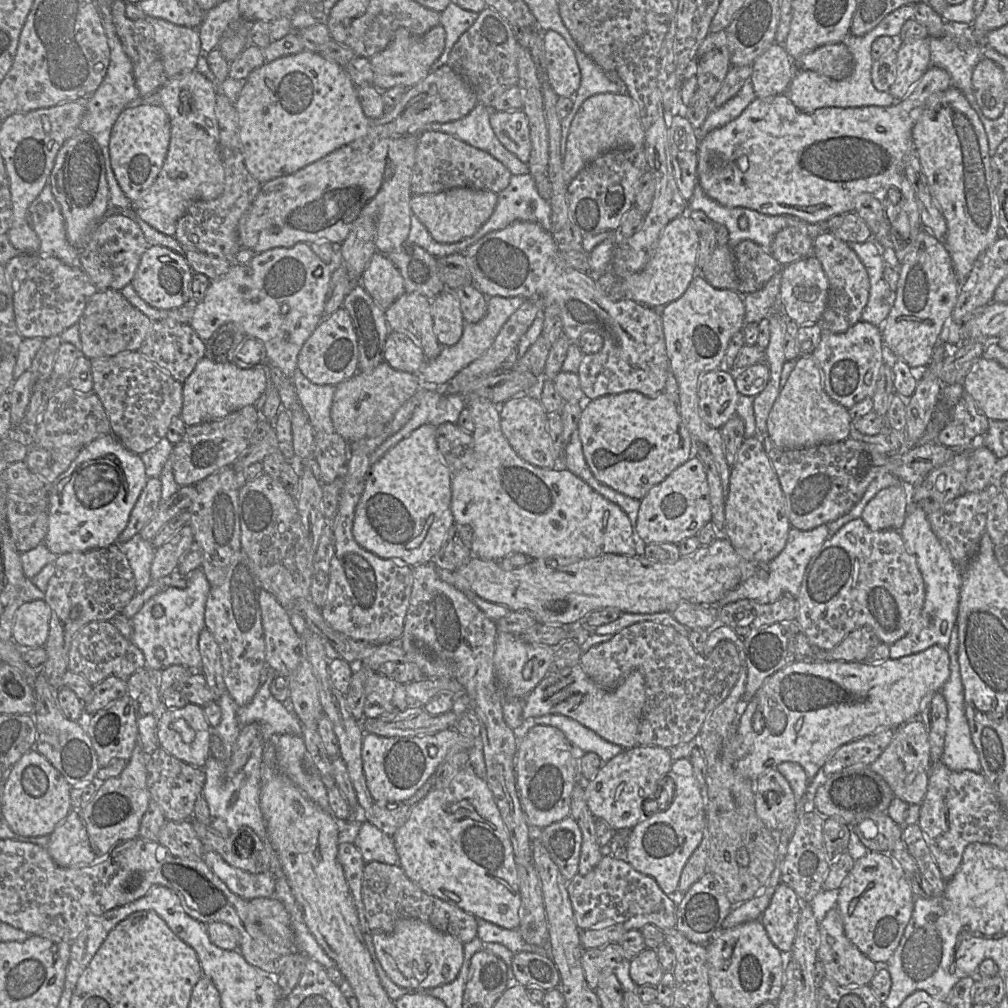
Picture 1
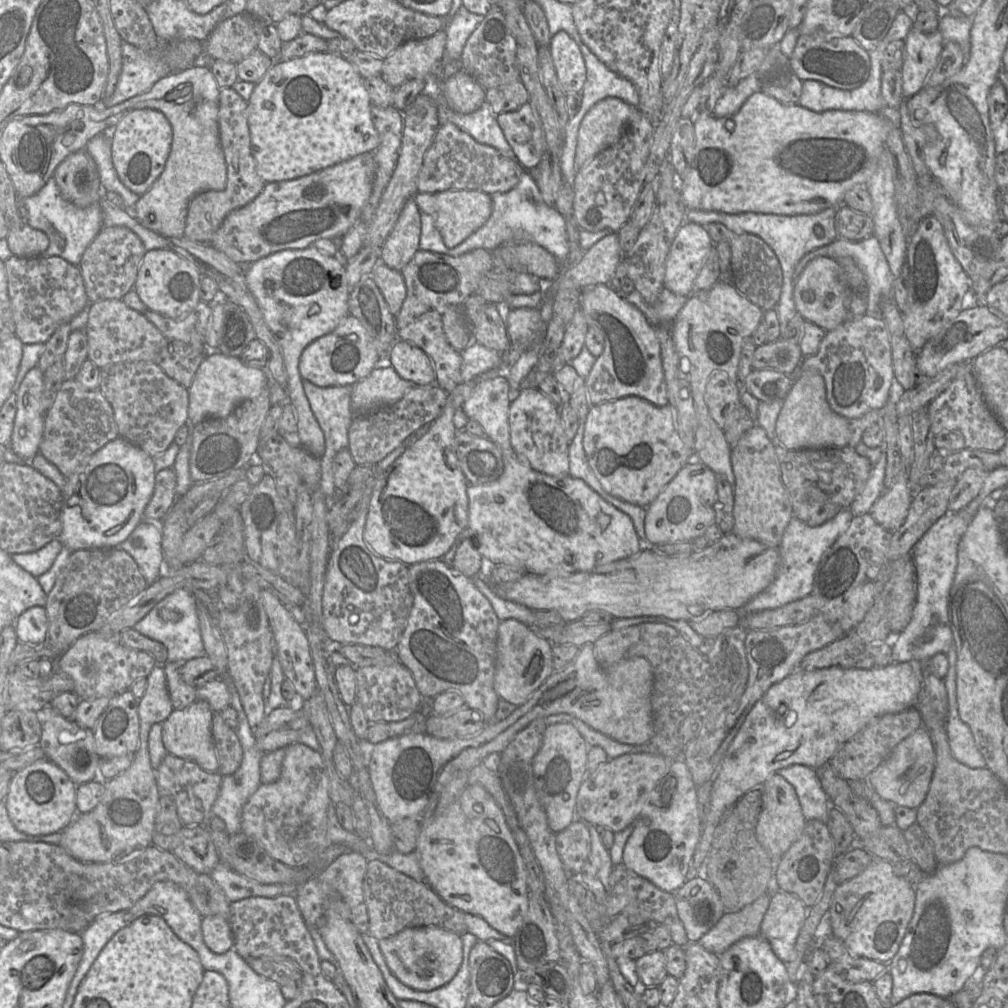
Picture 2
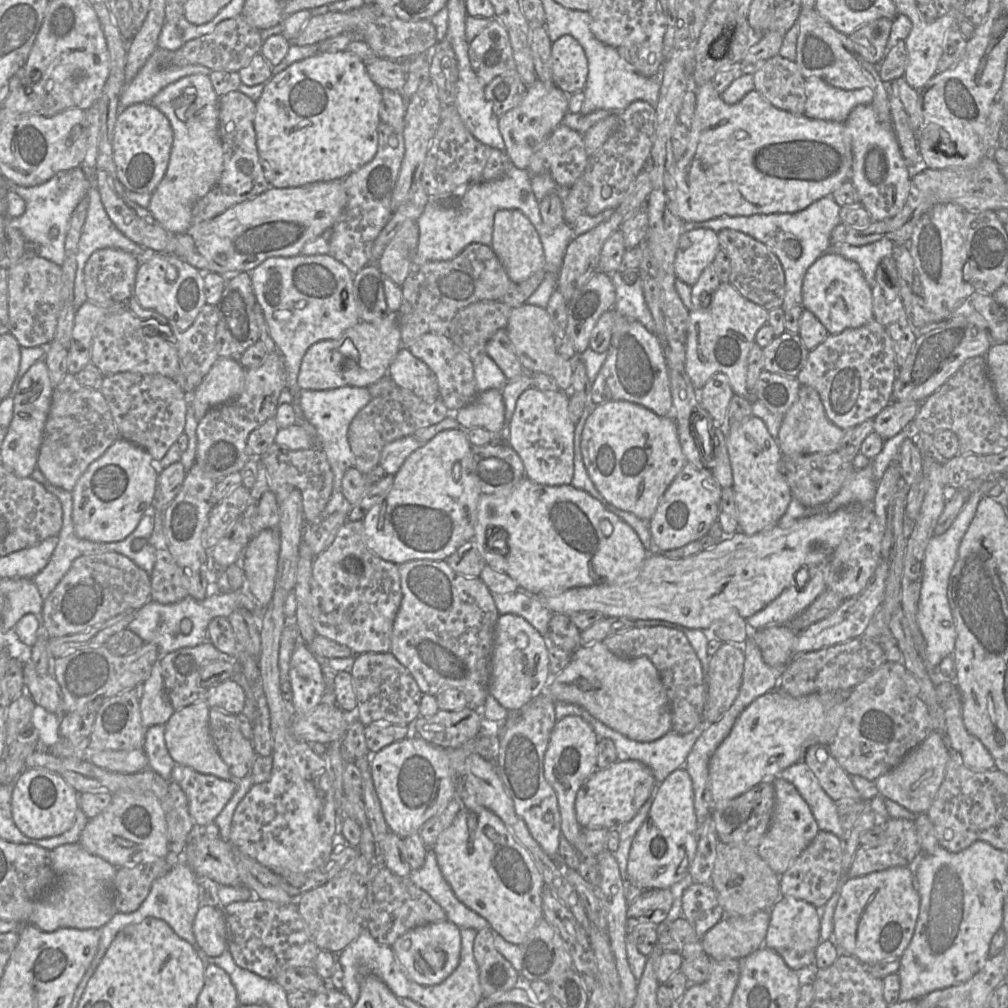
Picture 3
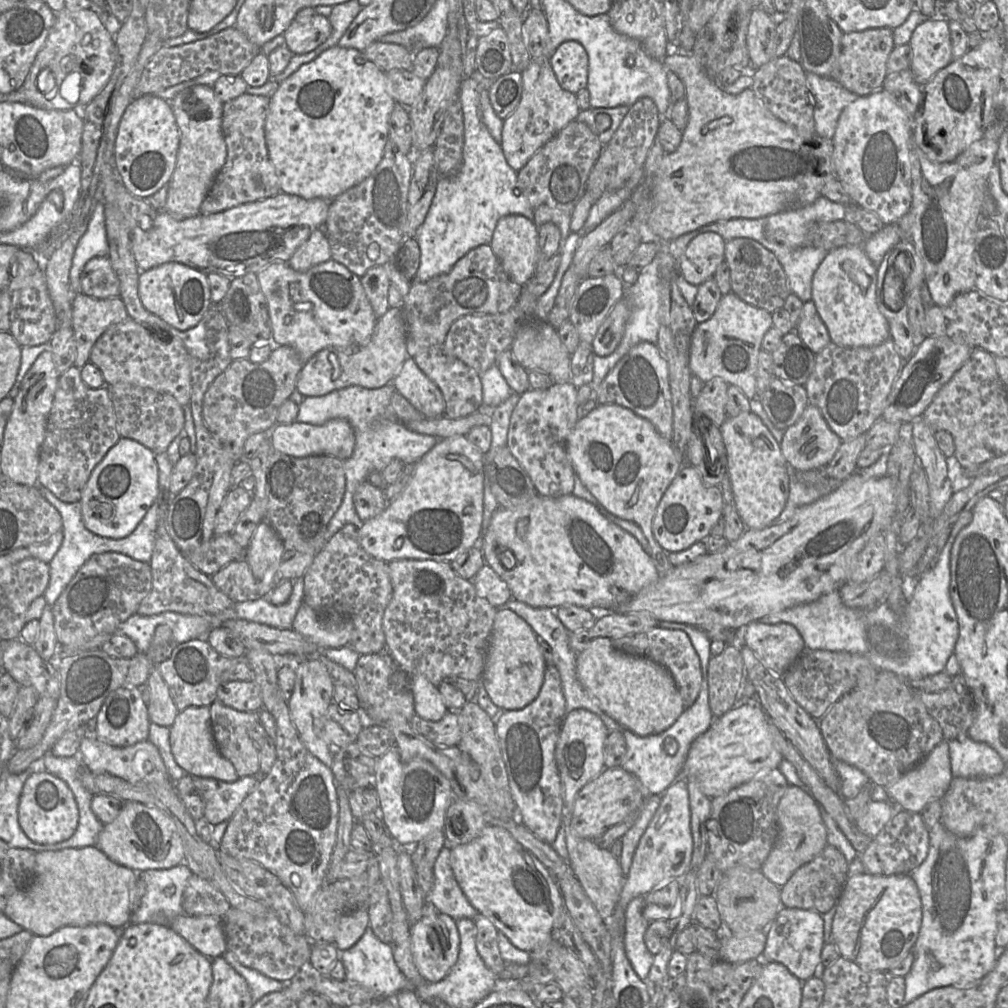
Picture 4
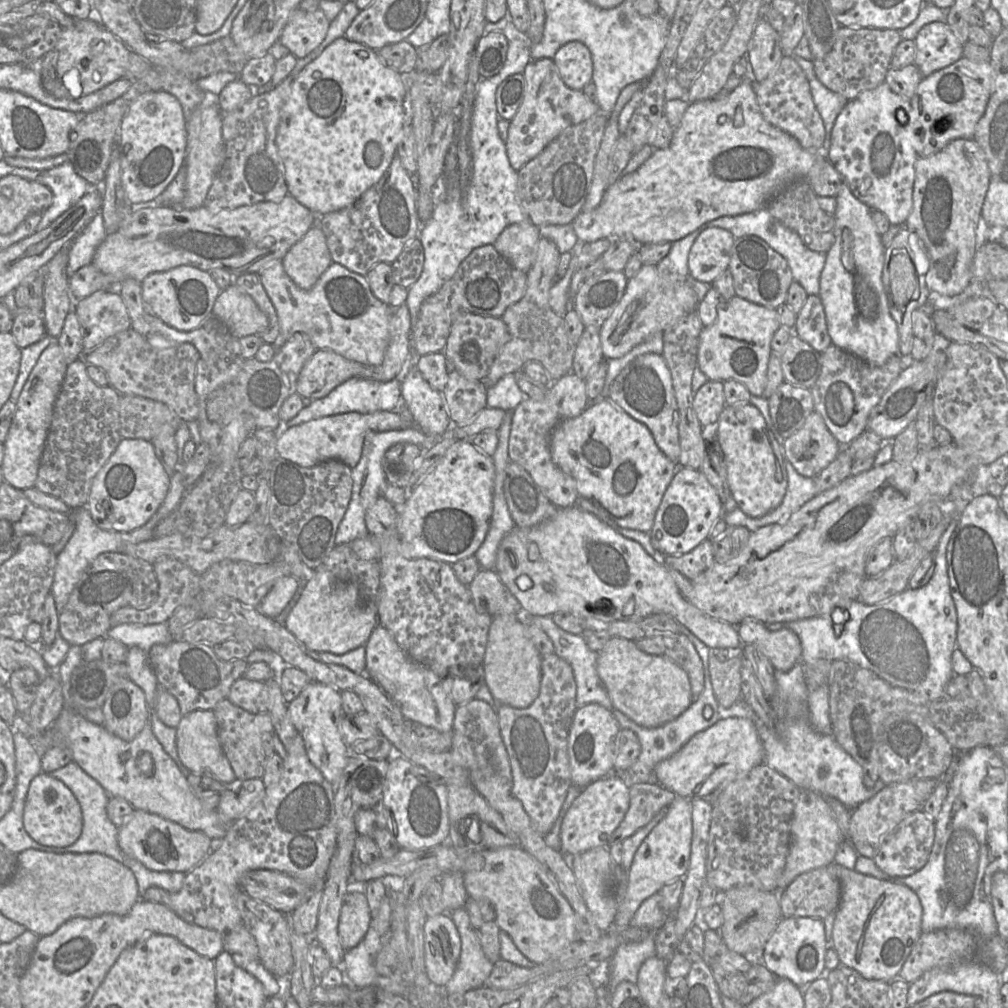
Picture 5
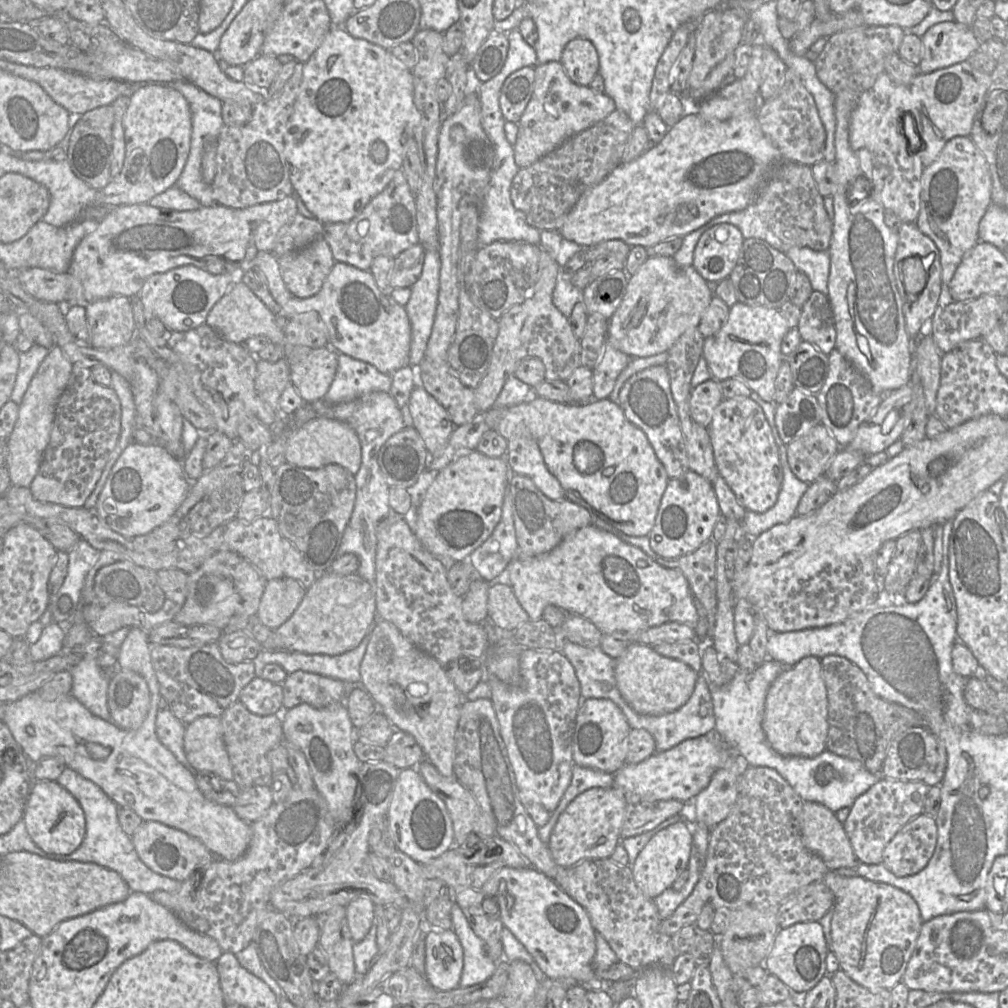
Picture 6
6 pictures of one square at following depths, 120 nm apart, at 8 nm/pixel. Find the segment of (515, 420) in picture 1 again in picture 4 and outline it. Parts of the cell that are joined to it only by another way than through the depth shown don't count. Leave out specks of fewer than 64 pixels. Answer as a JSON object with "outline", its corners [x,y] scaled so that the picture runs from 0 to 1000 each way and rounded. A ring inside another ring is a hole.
{"outline":[[[565,378],[549,380],[543,386],[524,386],[515,394],[510,405],[504,426],[503,443],[525,471],[534,490],[543,493],[556,493],[567,490],[570,468],[562,446],[562,437],[574,416],[572,384]]]}

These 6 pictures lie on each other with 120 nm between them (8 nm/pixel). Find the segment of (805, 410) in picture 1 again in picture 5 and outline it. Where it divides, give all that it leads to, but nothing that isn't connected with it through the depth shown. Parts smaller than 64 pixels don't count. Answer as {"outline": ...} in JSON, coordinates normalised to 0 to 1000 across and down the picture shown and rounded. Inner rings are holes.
{"outline":[[[809,408],[797,422],[778,437],[777,454],[796,472],[808,474],[830,452],[834,441]]]}

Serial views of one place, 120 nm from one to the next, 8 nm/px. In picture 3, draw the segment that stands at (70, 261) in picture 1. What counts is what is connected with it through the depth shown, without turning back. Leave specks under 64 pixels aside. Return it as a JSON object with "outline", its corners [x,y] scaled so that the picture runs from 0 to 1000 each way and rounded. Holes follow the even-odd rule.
{"outline":[[[80,166],[70,169],[70,180],[65,188],[60,188],[58,180],[61,173],[56,173],[48,180],[32,186],[10,183],[26,202],[23,213],[13,216],[16,225],[28,241],[36,245],[36,252],[61,264],[64,256],[64,237],[69,224],[70,213],[86,192],[87,180]]]}

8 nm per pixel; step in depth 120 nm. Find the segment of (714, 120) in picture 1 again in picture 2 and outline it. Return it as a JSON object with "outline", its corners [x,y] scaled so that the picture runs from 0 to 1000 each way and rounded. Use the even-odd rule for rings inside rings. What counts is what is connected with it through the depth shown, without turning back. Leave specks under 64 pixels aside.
{"outline":[[[748,72],[735,79],[731,84],[721,86],[711,100],[706,113],[709,116],[717,117],[730,112],[747,92],[754,90],[755,79]]]}

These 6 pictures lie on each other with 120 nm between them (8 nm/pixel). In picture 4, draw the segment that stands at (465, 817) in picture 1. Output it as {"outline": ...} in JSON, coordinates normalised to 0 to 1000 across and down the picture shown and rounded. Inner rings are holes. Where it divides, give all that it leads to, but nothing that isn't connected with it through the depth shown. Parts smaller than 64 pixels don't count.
{"outline":[[[482,819],[470,833],[446,842],[446,856],[467,898],[511,940],[526,945],[549,933],[550,915],[561,903],[552,871],[504,823]]]}

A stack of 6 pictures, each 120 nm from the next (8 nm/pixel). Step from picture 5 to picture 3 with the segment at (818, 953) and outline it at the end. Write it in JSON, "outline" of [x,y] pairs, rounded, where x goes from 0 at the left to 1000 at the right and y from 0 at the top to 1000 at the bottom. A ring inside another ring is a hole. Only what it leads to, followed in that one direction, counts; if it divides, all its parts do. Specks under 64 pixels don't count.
{"outline":[[[775,889],[764,902],[764,913],[757,939],[772,945],[780,957],[790,964],[802,964],[809,953],[813,931],[812,903],[805,897],[784,889]]]}

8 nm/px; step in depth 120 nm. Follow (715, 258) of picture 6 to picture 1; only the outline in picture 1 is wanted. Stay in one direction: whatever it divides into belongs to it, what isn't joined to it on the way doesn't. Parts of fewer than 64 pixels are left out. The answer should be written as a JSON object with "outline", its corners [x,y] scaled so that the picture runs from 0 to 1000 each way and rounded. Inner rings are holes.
{"outline":[[[682,212],[666,218],[658,227],[651,247],[640,265],[617,277],[620,296],[648,307],[656,307],[677,294],[688,274],[692,270],[693,232]]]}

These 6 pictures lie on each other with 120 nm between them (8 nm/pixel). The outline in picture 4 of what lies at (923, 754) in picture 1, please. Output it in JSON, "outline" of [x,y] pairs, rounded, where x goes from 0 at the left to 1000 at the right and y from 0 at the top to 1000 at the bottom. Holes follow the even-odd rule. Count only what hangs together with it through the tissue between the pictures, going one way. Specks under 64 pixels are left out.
{"outline":[[[936,733],[914,756],[877,782],[887,799],[898,805],[914,807],[922,796],[934,794],[940,784],[944,772],[941,738],[939,734]]]}

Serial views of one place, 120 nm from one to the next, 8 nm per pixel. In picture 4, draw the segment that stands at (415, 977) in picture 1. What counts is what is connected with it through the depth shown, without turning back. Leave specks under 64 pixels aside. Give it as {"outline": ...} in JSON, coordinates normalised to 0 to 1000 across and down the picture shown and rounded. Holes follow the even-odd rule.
{"outline":[[[423,904],[407,921],[407,930],[410,953],[420,972],[434,975],[440,971],[454,951],[456,930],[452,914],[442,907]]]}

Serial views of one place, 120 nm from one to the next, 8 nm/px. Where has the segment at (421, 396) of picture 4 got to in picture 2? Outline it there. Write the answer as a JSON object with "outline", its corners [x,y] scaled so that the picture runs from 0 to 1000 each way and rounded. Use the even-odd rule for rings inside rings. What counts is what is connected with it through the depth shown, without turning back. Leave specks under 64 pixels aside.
{"outline":[[[392,337],[385,348],[383,360],[389,363],[399,376],[412,383],[432,380],[428,356],[419,346],[401,337]]]}

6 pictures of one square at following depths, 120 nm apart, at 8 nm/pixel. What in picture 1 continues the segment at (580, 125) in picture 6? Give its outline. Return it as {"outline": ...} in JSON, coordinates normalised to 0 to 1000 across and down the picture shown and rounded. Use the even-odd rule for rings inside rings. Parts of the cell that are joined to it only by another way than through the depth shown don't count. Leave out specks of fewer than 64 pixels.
{"outline":[[[518,108],[511,110],[487,109],[486,123],[499,145],[513,155],[516,160],[524,162],[527,139],[521,111]]]}

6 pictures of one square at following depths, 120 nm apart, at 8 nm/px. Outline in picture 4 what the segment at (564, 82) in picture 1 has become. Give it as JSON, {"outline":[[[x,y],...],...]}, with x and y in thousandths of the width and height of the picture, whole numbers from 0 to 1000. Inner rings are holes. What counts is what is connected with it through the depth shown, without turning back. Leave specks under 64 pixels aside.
{"outline":[[[563,40],[557,43],[545,59],[555,84],[572,93],[582,86],[584,59],[576,43]]]}

